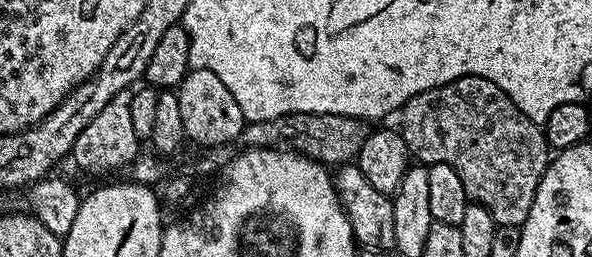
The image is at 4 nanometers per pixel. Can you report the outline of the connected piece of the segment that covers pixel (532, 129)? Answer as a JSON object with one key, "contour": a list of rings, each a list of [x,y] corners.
{"contour":[[[461,77],[447,85],[420,91],[420,95],[412,95],[412,99],[402,105],[401,117],[404,143],[421,164],[429,167],[448,163],[448,167],[460,175],[460,183],[464,183],[464,191],[471,202],[484,206],[498,226],[521,227],[525,223],[528,211],[532,211],[532,199],[536,199],[536,187],[540,187],[540,179],[552,160],[552,150],[546,144],[545,132],[528,119],[496,83],[483,77]]]}

